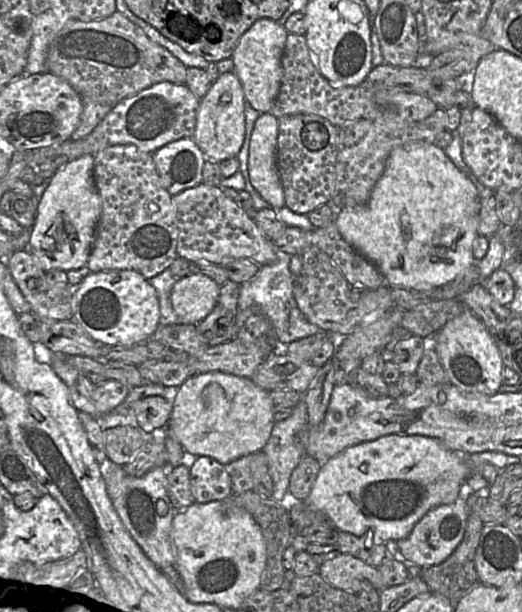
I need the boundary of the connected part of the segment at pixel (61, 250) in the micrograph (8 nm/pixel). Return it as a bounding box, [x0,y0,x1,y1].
[29,155,101,272]

